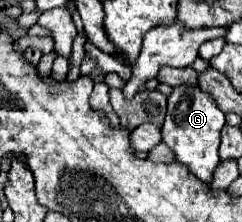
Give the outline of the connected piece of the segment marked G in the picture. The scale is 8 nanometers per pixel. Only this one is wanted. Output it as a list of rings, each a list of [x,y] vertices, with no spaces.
[[[180,85],[174,87],[172,95],[168,97],[168,113],[162,125],[162,143],[166,143],[174,151],[178,163],[190,165],[190,173],[194,177],[198,177],[202,183],[210,183],[214,169],[220,163],[218,147],[224,123],[224,113],[218,109],[216,101],[208,97],[208,93],[198,87]]]

